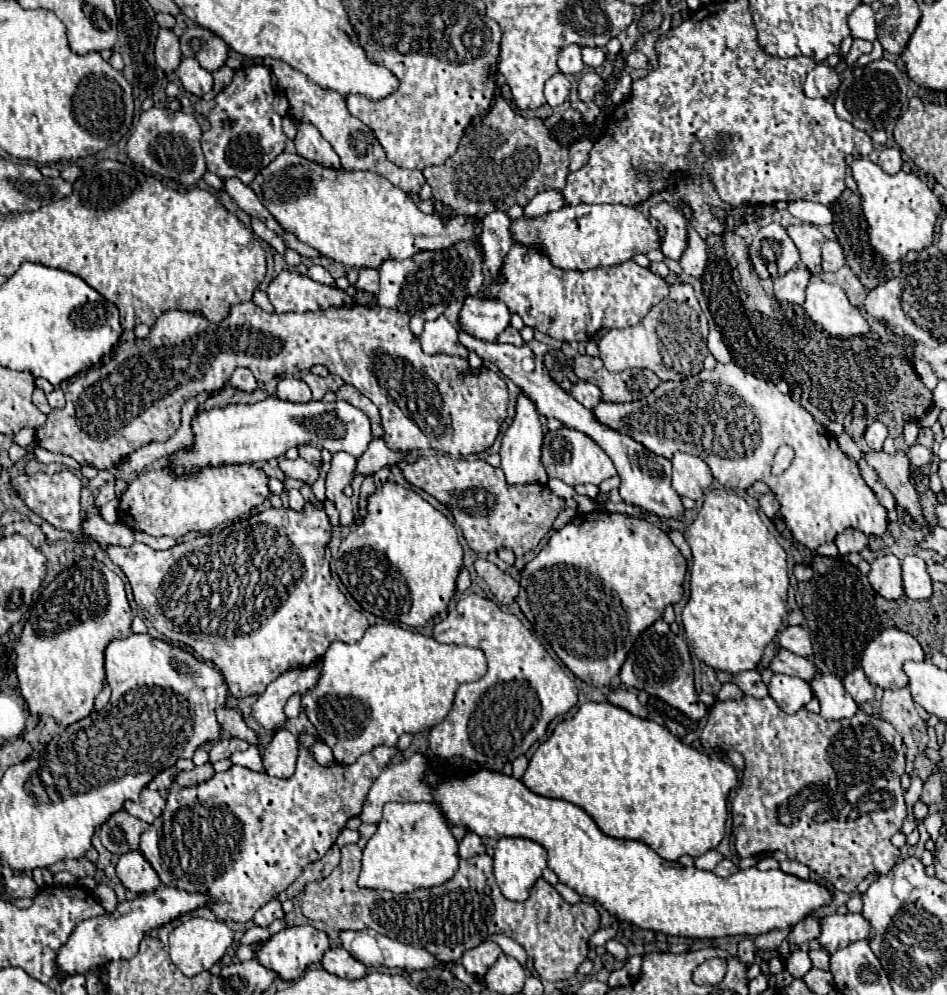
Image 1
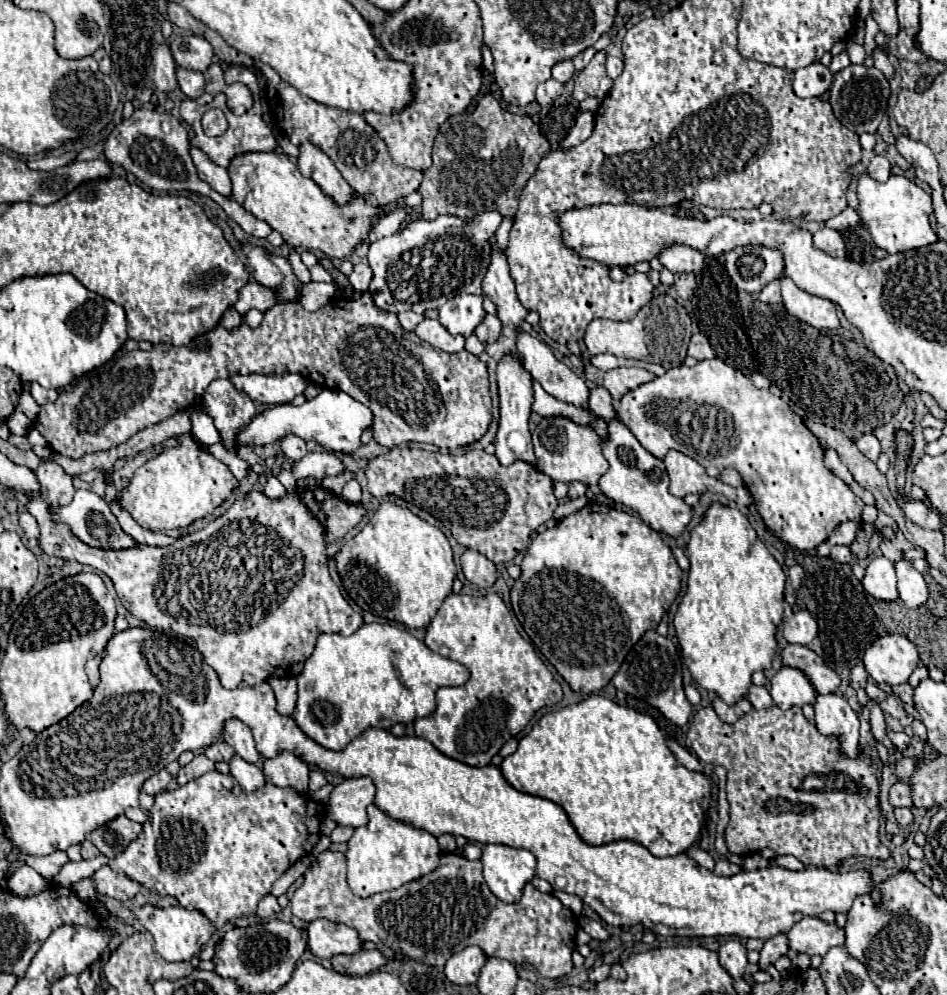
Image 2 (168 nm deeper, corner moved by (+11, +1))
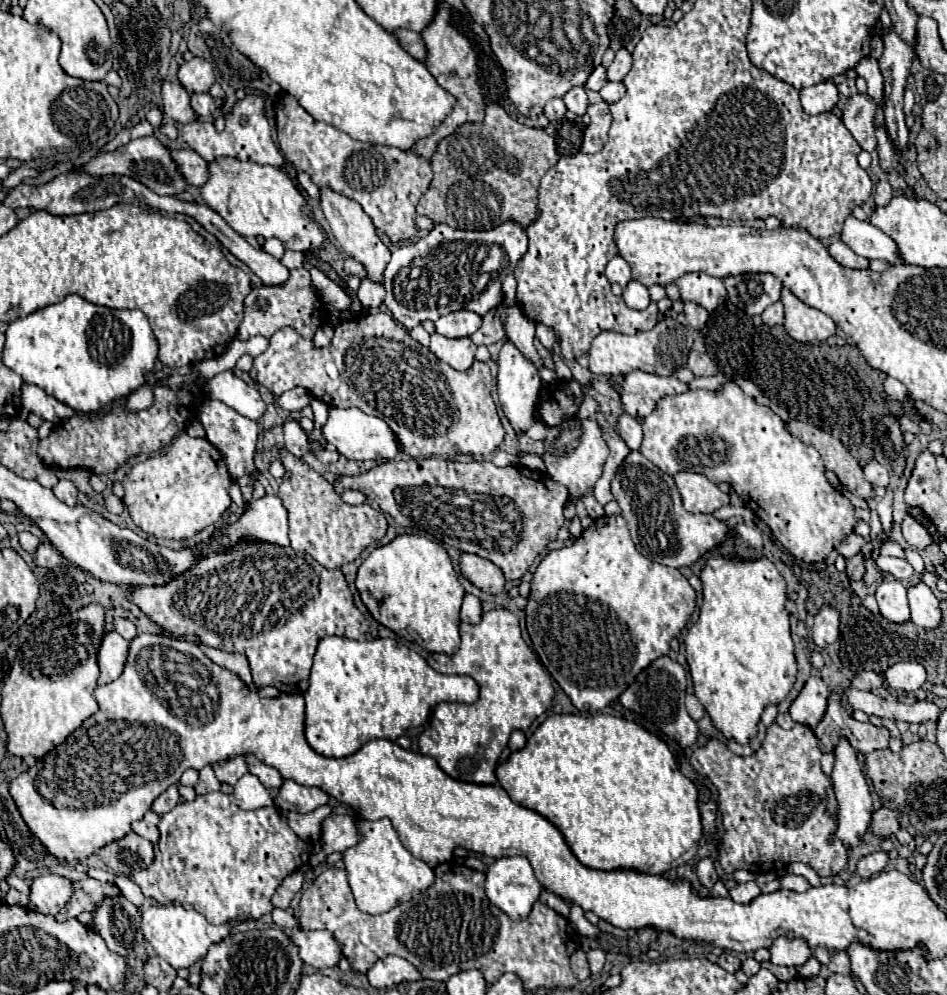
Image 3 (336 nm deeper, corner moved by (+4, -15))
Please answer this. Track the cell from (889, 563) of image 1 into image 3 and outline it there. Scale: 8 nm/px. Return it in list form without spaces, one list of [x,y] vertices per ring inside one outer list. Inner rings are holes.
[[[883,580],[877,590],[875,598],[879,604],[881,616],[885,616],[889,622],[907,622],[909,620],[909,604],[907,604],[907,590],[899,580]]]

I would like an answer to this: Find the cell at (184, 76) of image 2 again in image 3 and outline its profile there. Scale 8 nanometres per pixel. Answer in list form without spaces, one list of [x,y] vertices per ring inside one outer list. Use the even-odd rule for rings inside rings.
[[[193,92],[191,94],[191,108],[195,110],[195,114],[199,118],[207,118],[207,116],[211,116],[215,112],[215,100],[205,92],[201,92],[201,94]]]

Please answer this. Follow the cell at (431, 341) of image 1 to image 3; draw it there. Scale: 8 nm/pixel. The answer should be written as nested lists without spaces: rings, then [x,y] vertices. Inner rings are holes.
[[[431,334],[431,344],[429,350],[445,364],[457,370],[469,370],[473,360],[475,360],[475,350],[477,346],[469,338],[445,338],[441,334]]]

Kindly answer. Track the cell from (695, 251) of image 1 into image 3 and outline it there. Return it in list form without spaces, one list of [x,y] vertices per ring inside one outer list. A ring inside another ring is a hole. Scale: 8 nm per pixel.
[[[685,302],[685,310],[683,310],[683,312],[685,312],[687,322],[689,322],[695,330],[701,330],[701,328],[705,326],[707,318],[709,318],[707,310],[701,308],[699,304],[693,304],[693,302]]]

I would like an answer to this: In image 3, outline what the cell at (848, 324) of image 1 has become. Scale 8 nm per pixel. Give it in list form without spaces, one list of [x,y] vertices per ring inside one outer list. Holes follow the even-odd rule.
[[[789,288],[781,290],[781,302],[785,306],[785,330],[797,342],[823,342],[835,336],[837,324],[831,316],[803,304]]]

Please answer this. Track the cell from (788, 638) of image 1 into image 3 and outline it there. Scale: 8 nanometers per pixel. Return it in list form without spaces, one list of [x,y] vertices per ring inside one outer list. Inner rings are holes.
[[[825,608],[815,616],[815,624],[813,624],[813,642],[819,648],[825,648],[829,644],[833,644],[839,636],[839,614],[835,608]]]

